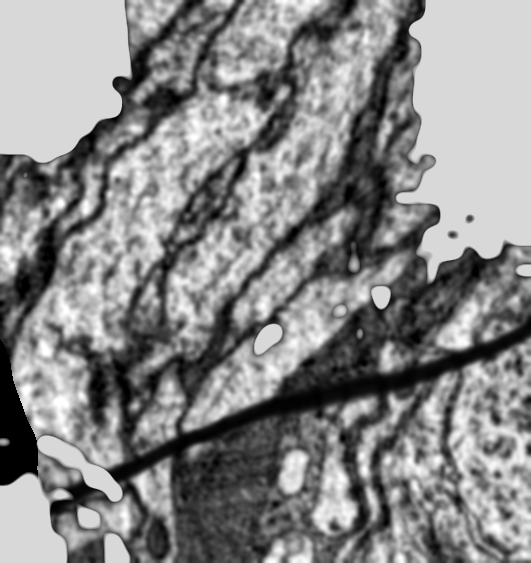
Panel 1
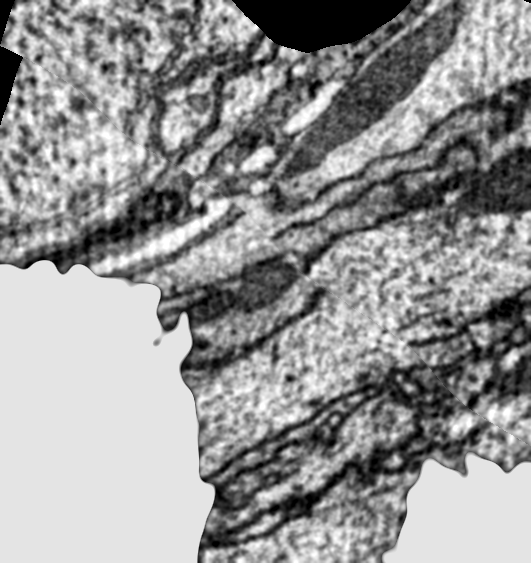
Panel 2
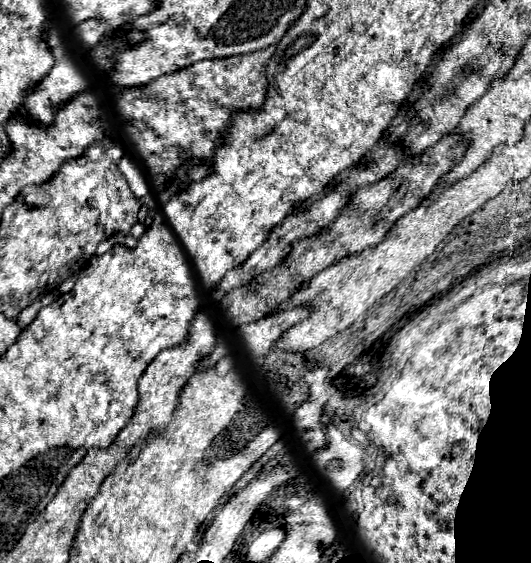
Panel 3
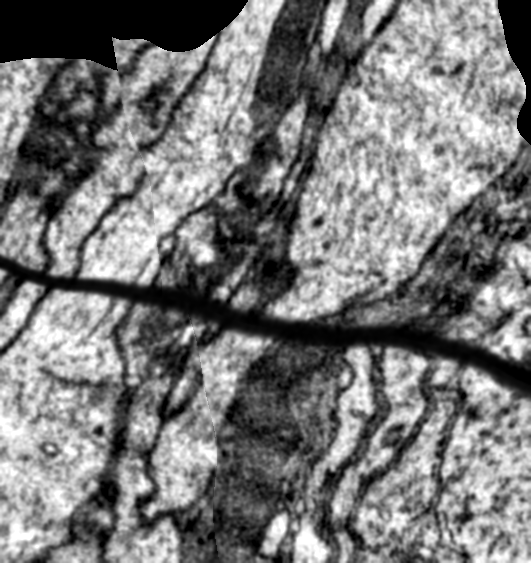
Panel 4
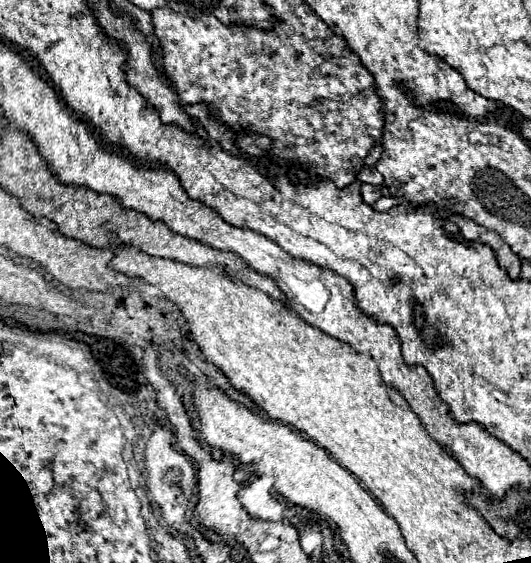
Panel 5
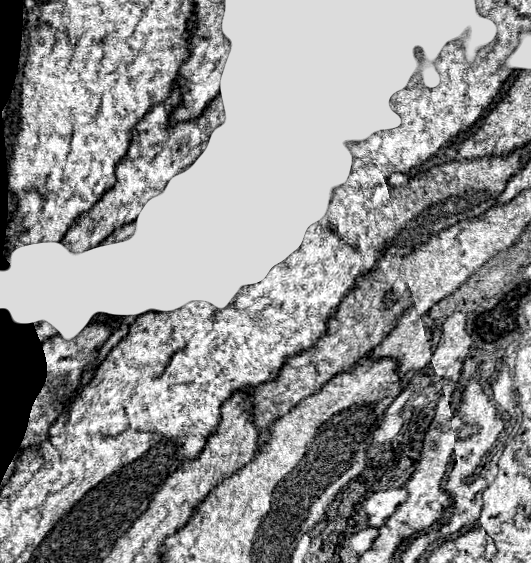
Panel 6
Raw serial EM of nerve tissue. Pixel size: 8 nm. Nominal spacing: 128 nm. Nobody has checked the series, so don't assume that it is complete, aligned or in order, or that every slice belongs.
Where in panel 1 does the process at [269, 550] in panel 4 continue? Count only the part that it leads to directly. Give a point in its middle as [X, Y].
[294, 473]

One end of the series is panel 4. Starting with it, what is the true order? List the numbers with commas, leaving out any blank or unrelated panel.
4, 1, 2, 6, 3, 5

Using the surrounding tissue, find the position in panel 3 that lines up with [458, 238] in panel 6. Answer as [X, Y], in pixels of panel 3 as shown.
[334, 284]

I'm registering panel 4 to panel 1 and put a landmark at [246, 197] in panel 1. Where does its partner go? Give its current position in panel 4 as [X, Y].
[210, 245]

